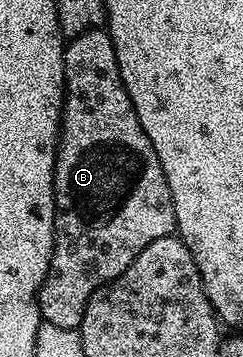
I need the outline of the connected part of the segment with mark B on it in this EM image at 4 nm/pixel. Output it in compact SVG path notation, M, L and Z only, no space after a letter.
M107 29L87 30L85 34L79 34L77 38L71 39L64 47L64 111L60 117L60 140L56 147L56 167L54 168L52 187L56 198L56 235L52 241L52 259L48 265L48 274L44 277L44 283L40 286L38 295L40 316L44 322L54 324L54 328L76 330L80 325L90 296L94 296L98 287L122 276L122 272L126 272L126 268L130 268L130 264L136 259L138 252L142 252L142 248L146 248L146 244L154 244L154 240L167 238L176 230L174 200L170 196L170 184L162 172L158 152L154 152L154 144L150 144L146 132L142 132L142 124L138 120L136 109L132 107L130 96L122 84L116 49Z

